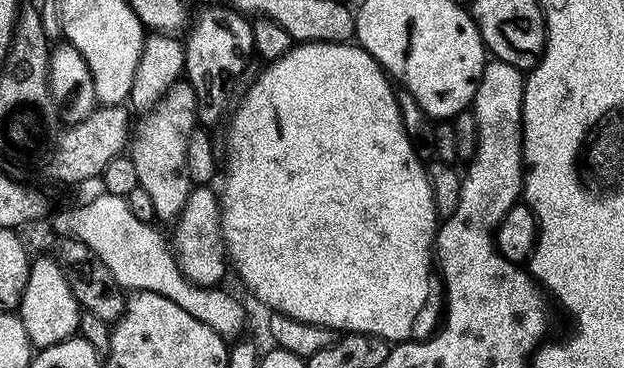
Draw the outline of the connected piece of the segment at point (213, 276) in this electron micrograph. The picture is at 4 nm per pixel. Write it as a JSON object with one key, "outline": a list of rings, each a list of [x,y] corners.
{"outline":[[[210,186],[191,187],[188,202],[173,225],[172,247],[180,270],[189,280],[202,288],[213,288],[223,283],[228,272],[226,240],[222,236],[222,205],[217,191]]]}

